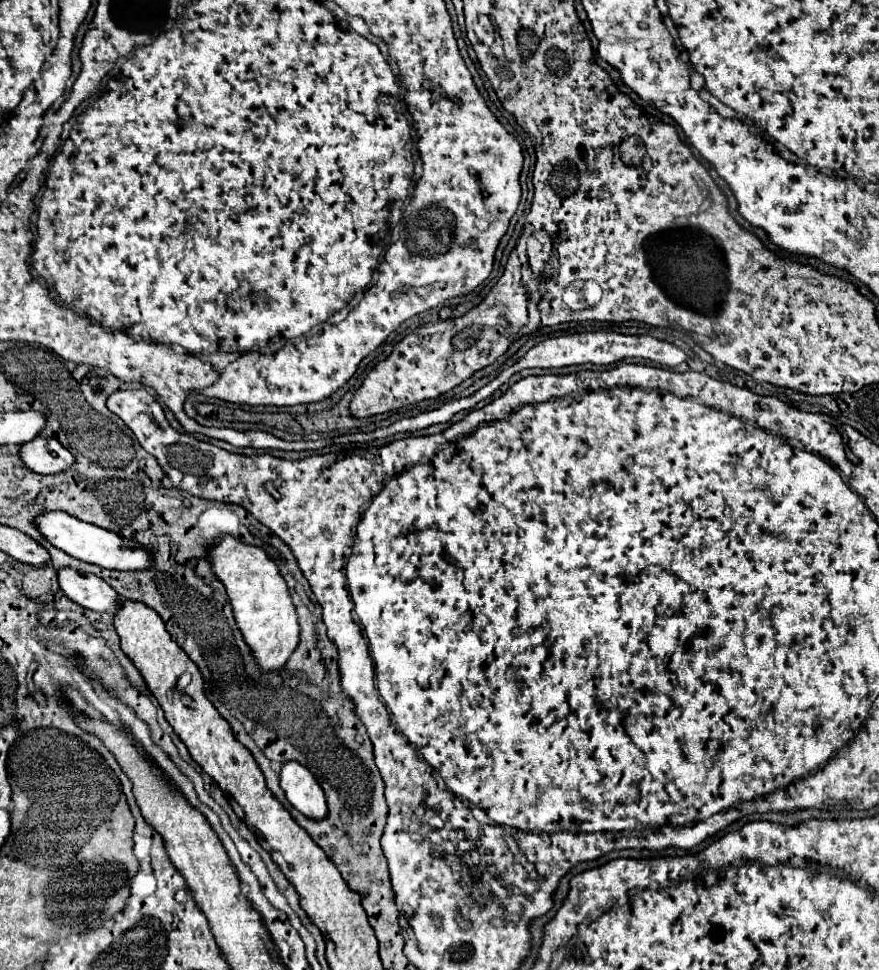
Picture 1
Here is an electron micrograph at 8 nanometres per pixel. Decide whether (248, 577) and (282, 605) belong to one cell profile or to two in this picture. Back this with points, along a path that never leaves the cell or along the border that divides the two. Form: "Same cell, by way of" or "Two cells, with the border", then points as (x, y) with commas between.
Same cell, by way of (257, 587), (280, 605)

